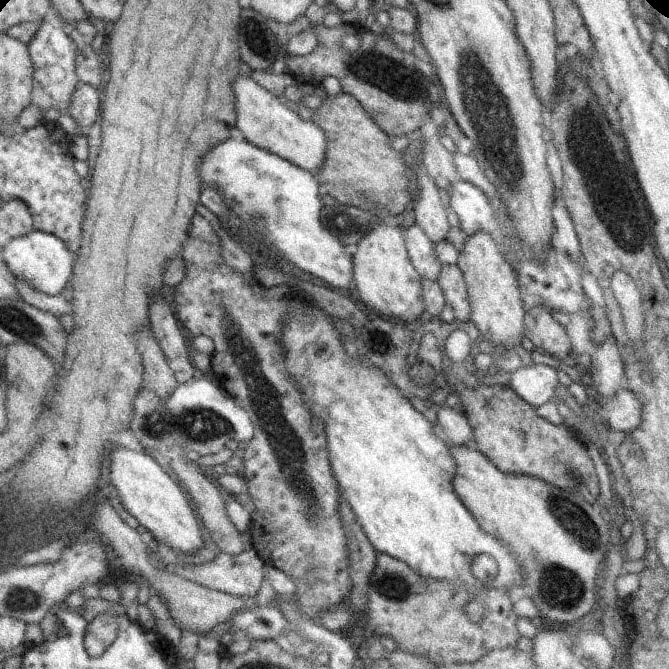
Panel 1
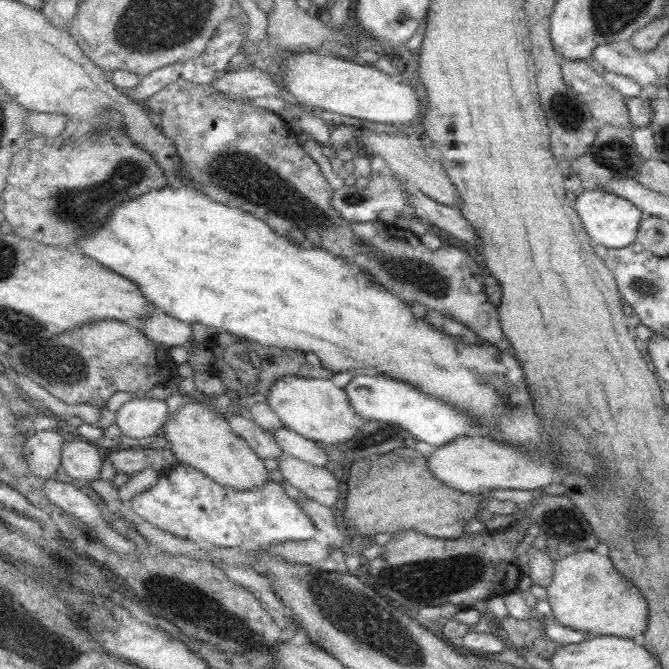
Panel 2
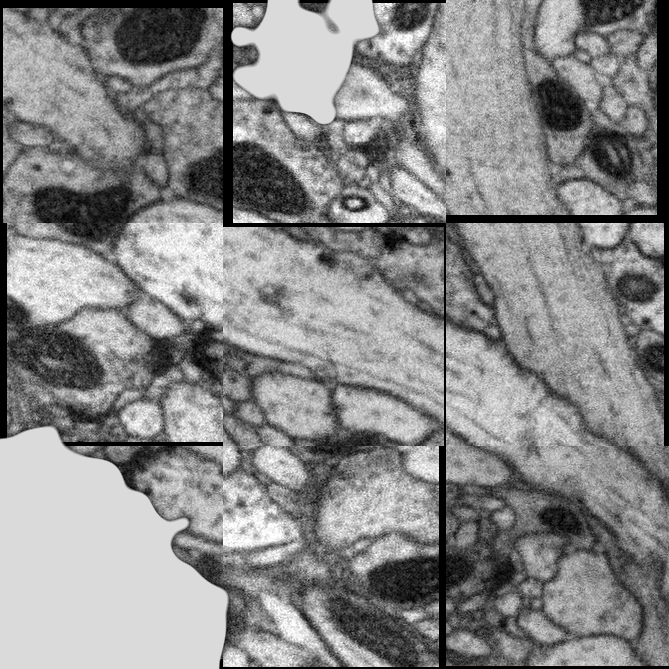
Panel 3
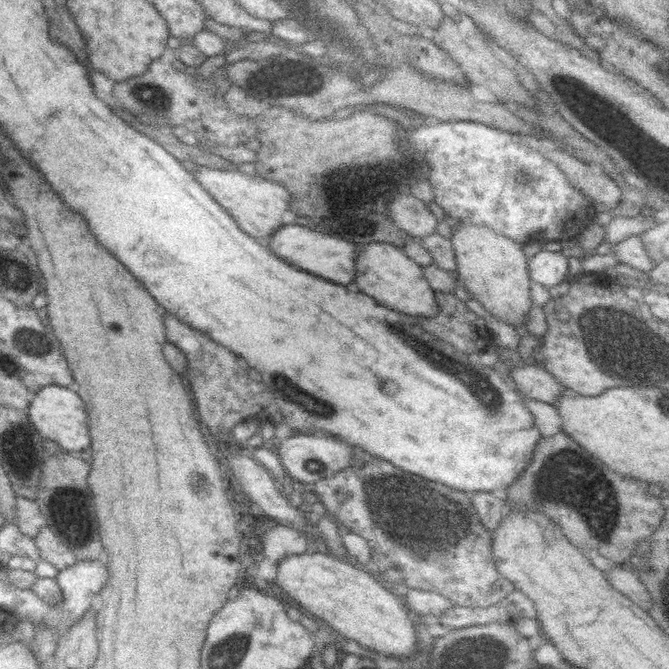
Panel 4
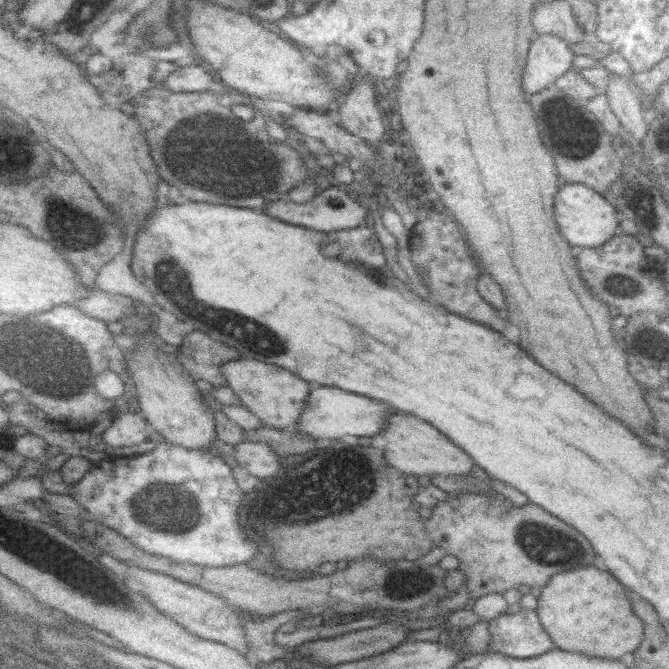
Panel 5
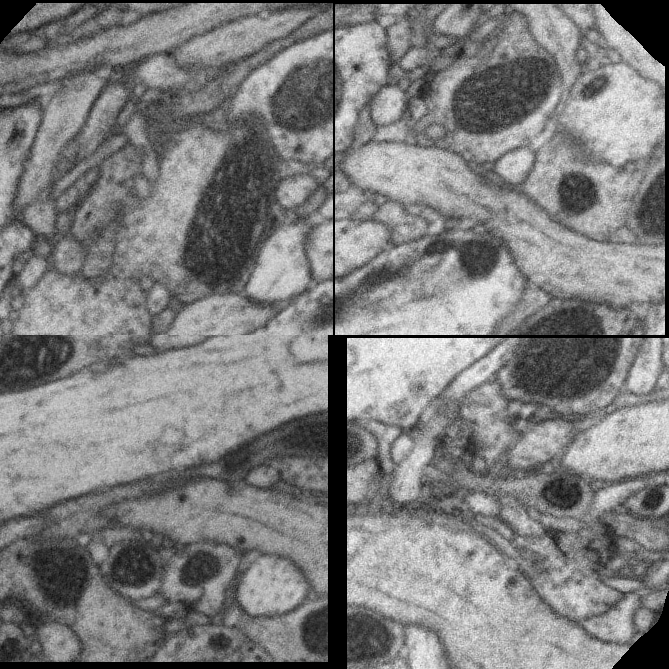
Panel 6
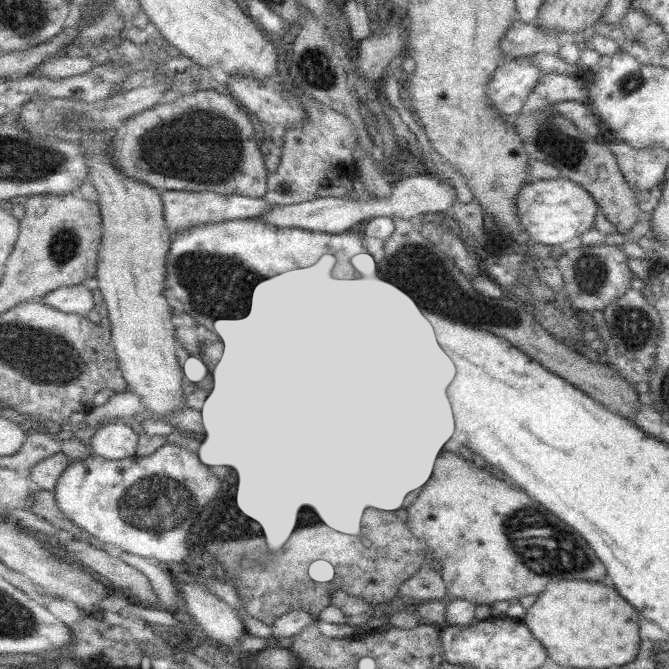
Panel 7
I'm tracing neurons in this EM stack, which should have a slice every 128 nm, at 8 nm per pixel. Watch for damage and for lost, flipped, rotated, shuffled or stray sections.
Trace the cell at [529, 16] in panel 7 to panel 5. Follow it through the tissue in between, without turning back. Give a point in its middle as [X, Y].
[556, 18]

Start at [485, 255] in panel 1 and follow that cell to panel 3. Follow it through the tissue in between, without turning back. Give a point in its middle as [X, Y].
[199, 424]

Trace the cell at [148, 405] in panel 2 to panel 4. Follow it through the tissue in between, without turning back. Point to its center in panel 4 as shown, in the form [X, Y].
[545, 268]

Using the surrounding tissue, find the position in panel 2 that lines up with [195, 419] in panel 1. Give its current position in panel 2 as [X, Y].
[396, 184]

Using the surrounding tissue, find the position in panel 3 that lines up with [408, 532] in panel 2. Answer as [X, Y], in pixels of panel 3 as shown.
[401, 530]

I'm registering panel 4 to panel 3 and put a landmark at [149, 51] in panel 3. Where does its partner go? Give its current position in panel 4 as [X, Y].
[484, 647]

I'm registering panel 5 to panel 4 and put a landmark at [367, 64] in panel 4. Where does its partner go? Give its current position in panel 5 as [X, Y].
[337, 607]

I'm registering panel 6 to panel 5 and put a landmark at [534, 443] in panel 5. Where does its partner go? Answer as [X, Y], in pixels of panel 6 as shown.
[118, 413]

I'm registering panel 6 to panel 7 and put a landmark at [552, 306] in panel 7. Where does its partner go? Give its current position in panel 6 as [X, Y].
[212, 514]

